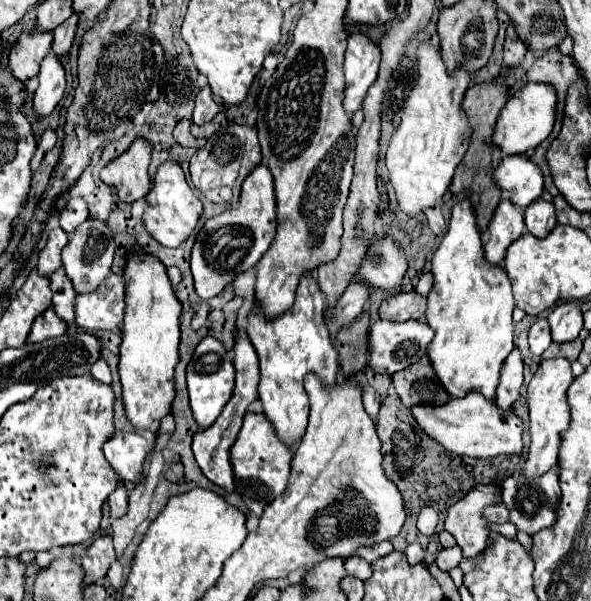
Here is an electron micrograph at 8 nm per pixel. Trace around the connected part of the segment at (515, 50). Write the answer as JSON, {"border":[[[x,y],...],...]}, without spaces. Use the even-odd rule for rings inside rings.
{"border":[[[513,25],[507,27],[507,37],[505,37],[505,47],[503,47],[503,65],[507,69],[515,69],[521,65],[523,57],[527,53],[527,47],[523,45],[523,41],[517,37]]]}

